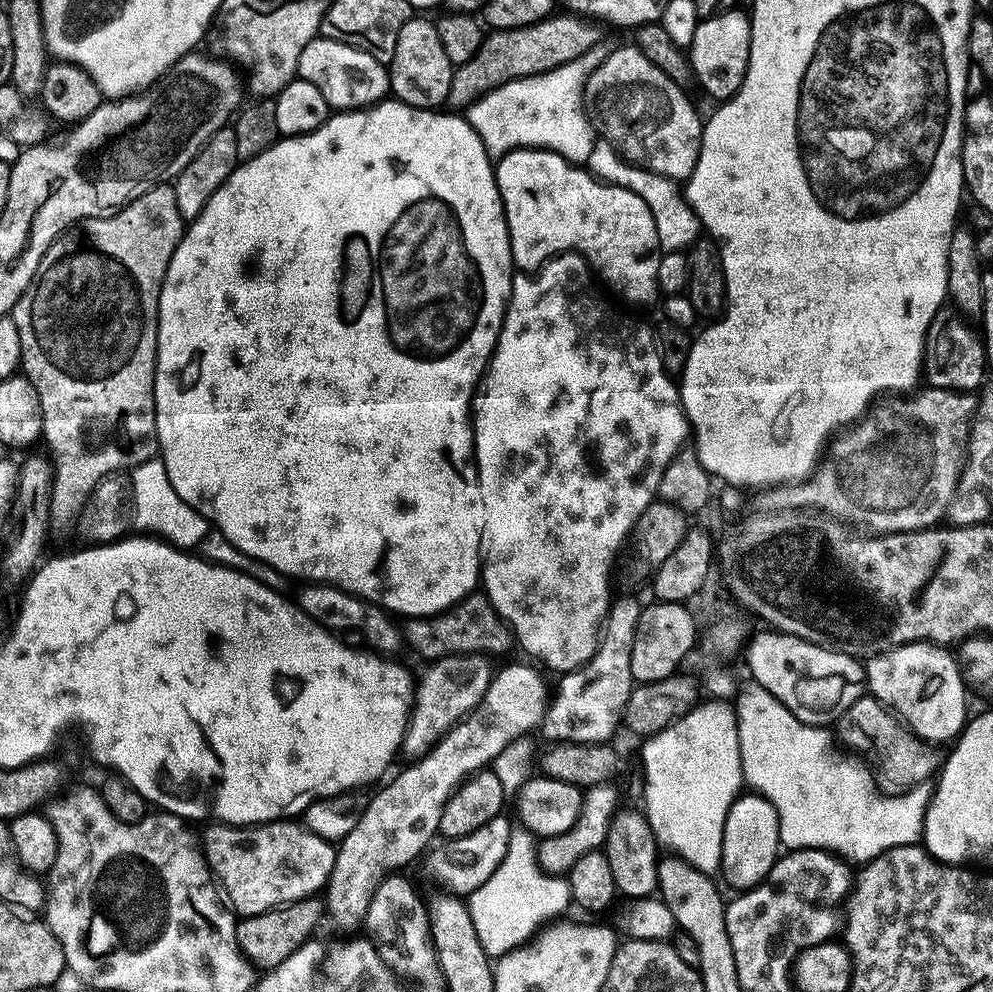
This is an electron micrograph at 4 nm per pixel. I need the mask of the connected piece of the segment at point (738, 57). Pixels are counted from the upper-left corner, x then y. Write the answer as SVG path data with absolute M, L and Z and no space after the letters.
M734 7L726 14L701 20L698 30L694 30L694 42L686 52L691 61L695 83L700 83L705 94L713 96L716 102L735 96L748 73L752 22L747 11L740 11L739 7Z

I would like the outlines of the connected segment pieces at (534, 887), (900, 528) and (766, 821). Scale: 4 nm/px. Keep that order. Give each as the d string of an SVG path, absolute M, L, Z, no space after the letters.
M513 827L508 849L498 870L494 870L494 874L490 874L490 878L486 882L482 882L482 886L478 886L478 890L474 890L467 897L466 903L470 910L470 918L474 918L474 930L490 958L505 956L511 948L519 947L530 940L541 926L563 917L567 913L564 911L572 904L567 879L563 875L552 876L540 868L540 863L536 861L537 847L537 837L533 836L527 828Z
M931 386L921 387L911 394L896 394L881 399L873 403L855 424L831 441L830 451L807 480L767 489L763 493L764 500L768 506L780 510L794 508L826 512L849 525L869 528L867 531L872 534L918 532L921 528L939 525L945 519L959 486L960 472L964 469L968 451L968 432L976 417L977 403L977 397L971 392Z
M741 793L727 812L723 827L721 873L734 890L747 891L764 880L780 856L780 823L765 795Z

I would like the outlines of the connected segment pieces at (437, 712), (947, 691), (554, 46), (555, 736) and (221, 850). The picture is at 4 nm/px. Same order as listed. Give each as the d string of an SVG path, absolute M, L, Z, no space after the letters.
M462 652L431 661L425 667L428 669L424 677L421 680L419 677L414 688L412 713L408 715L408 728L404 731L402 752L408 755L409 761L419 760L426 755L459 720L475 710L494 675L493 665L488 665L488 660L487 655L478 652Z
M919 640L913 644L899 644L879 656L867 657L866 660L866 688L870 695L880 701L889 712L899 717L909 732L933 746L941 746L940 744L944 743L947 745L955 741L963 732L970 716L969 689L966 687L961 661L948 652L951 651L945 645L934 644L930 640Z
M553 14L547 20L539 20L537 24L521 28L497 28L489 31L482 46L478 46L478 54L474 54L470 62L459 65L453 71L447 103L456 110L467 109L492 88L502 86L512 79L526 79L528 76L554 71L602 40L601 25L595 19L579 14L563 15Z
M617 595L609 603L600 633L600 645L596 653L580 668L563 673L560 685L555 685L548 712L544 716L542 732L552 742L574 744L599 744L611 741L616 724L621 723L622 713L630 698L634 681L630 670L630 650L634 646L634 630L638 626L641 601L632 596Z
M292 818L251 826L233 826L216 822L208 826L204 836L202 832L202 851L205 861L213 877L218 881L227 903L241 917L257 916L269 912L272 908L278 908L281 904L293 904L304 900L307 896L315 896L327 885L334 870L336 848L312 833L303 823L295 824L296 822Z

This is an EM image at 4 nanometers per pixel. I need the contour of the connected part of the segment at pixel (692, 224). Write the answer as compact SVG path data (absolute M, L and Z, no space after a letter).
M598 138L592 148L592 152L585 163L587 169L597 180L607 184L618 185L620 188L629 189L650 206L654 214L655 228L658 230L658 238L661 251L679 252L689 249L699 237L702 225L689 206L687 199L677 188L677 183L667 176L654 174L653 171L638 167L621 156L616 148L608 140Z

